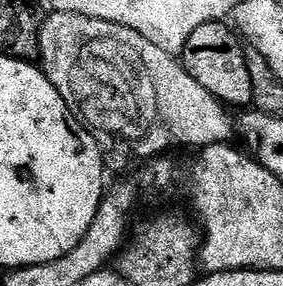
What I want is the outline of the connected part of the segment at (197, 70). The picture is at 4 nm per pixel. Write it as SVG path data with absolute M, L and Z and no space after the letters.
M214 22L199 26L199 30L195 30L195 34L191 34L187 42L183 63L186 70L195 78L195 82L199 82L199 86L203 86L218 100L228 102L230 105L233 103L249 106L253 102L253 91L245 57L247 48L242 37L227 25L225 22Z

